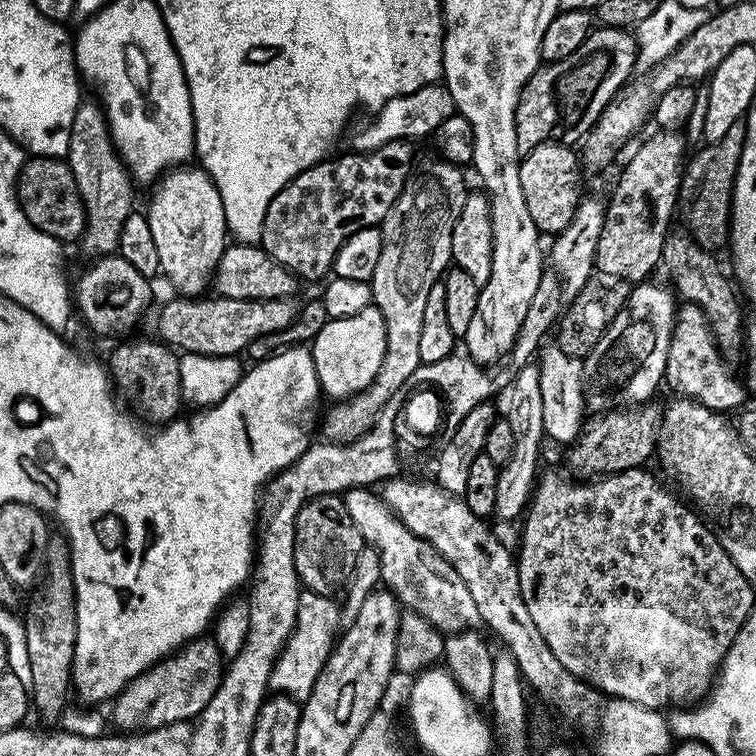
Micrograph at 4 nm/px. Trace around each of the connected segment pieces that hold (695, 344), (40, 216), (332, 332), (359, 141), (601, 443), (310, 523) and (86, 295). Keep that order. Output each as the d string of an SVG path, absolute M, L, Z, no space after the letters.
M681 303L666 358L664 371L666 384L676 391L673 393L681 397L697 400L699 404L704 404L707 408L728 414L731 413L731 408L739 409L745 403L743 402L744 388L736 381L735 374L728 368L731 368L729 361L724 359L720 345L716 343L706 320L706 314L696 304Z
M38 155L25 159L16 179L16 200L28 221L42 230L42 234L50 234L61 242L79 241L83 237L86 210L74 182L74 174L63 159Z
M375 306L350 314L350 318L325 319L322 330L310 342L310 351L321 393L333 396L336 402L347 400L374 382L386 354L386 322Z
M443 83L427 84L405 96L386 102L386 106L375 109L373 120L368 120L352 136L353 149L356 152L373 152L386 142L406 140L416 142L419 136L435 133L446 122L446 118L457 115L456 103L450 90Z
M656 402L593 415L567 449L571 471L580 478L599 478L617 476L620 472L647 465L647 460L653 459L656 451L661 415L661 405Z
M339 495L316 496L313 500L307 500L302 510L298 510L294 562L300 583L307 591L332 594L335 588L343 589L365 545L364 537Z
M112 253L108 256L95 257L88 267L74 282L74 304L87 324L102 336L112 336L117 330L130 329L139 320L152 300L152 288L149 277L138 273L130 262Z

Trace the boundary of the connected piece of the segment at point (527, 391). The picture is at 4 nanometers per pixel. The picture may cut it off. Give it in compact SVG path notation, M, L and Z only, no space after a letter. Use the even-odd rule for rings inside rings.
M530 363L522 369L519 369L516 373L516 380L512 386L512 392L510 394L510 404L508 406L508 412L506 412L506 419L510 422L510 426L513 427L515 448L514 454L511 456L510 462L503 465L500 468L500 474L498 478L498 489L497 489L497 501L495 502L494 516L495 519L499 519L496 524L493 523L492 529L496 537L503 544L509 546L515 545L520 538L519 527L511 521L517 520L525 513L527 506L530 502L531 495L533 493L538 471L536 472L537 466L540 466L540 449L543 447L545 434L544 434L544 423L542 422L542 386L541 386L541 374L540 367L537 363Z

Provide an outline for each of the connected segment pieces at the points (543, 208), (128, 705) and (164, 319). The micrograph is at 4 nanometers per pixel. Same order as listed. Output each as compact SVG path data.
M549 142L542 146L534 146L534 150L523 153L520 162L522 194L526 198L526 210L530 210L530 218L534 218L541 233L557 234L566 230L566 226L574 218L575 210L581 202L582 160L572 151L569 145Z
M197 638L172 656L153 665L148 671L132 680L115 697L110 720L126 734L152 731L180 721L192 720L209 705L223 680L224 655L212 638Z
M175 298L156 312L156 332L163 343L181 353L193 352L207 356L236 356L243 353L262 334L274 334L296 317L298 305L292 298L269 300L226 300L223 298Z

